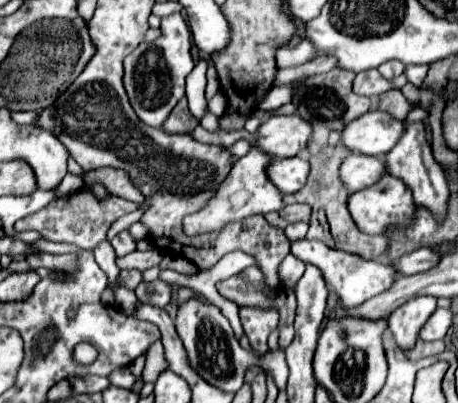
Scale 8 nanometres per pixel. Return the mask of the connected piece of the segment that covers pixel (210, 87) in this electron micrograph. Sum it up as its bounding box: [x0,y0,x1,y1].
[205,65,219,99]

